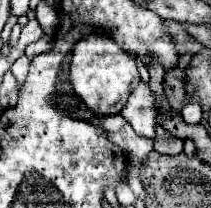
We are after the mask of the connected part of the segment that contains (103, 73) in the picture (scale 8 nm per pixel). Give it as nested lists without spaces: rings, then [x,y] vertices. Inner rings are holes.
[[[90,34],[82,38],[72,50],[70,82],[76,94],[94,114],[108,116],[108,114],[118,114],[124,108],[130,92],[140,84],[140,74],[136,58],[126,54],[112,38],[106,38],[102,34]]]

